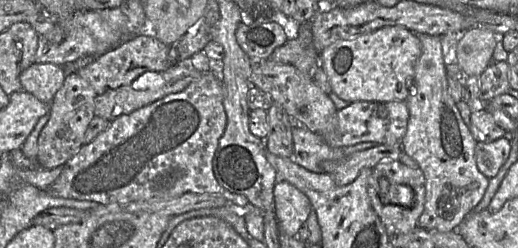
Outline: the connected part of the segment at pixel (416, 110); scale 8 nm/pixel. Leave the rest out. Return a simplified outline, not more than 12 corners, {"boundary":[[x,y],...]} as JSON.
{"boundary":[[420,34],[400,147],[425,177],[417,227],[456,230],[489,178],[448,91]]}

